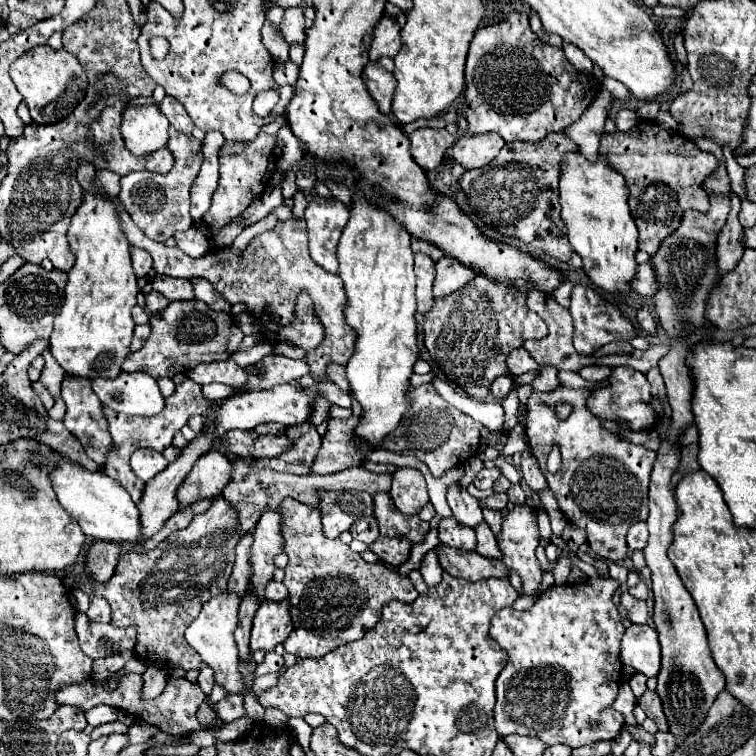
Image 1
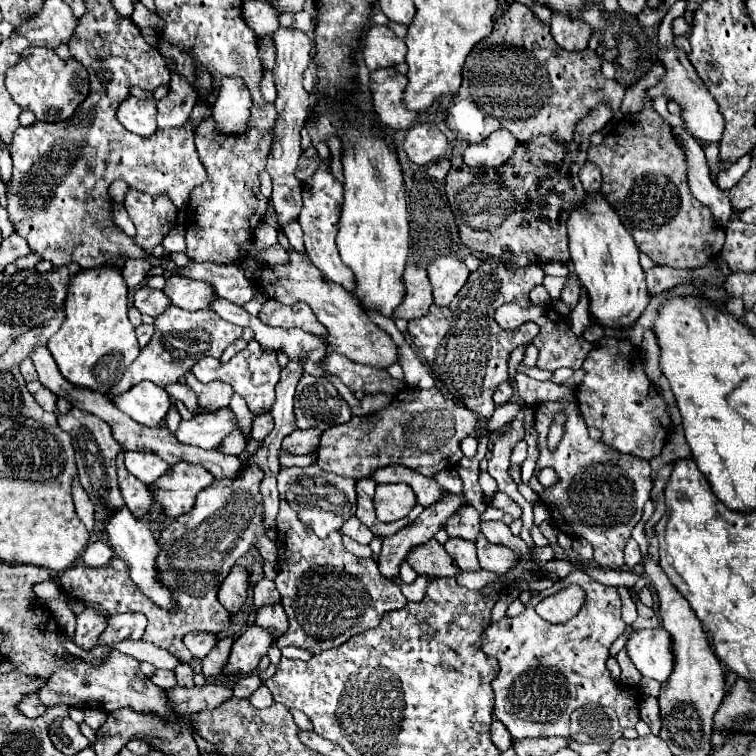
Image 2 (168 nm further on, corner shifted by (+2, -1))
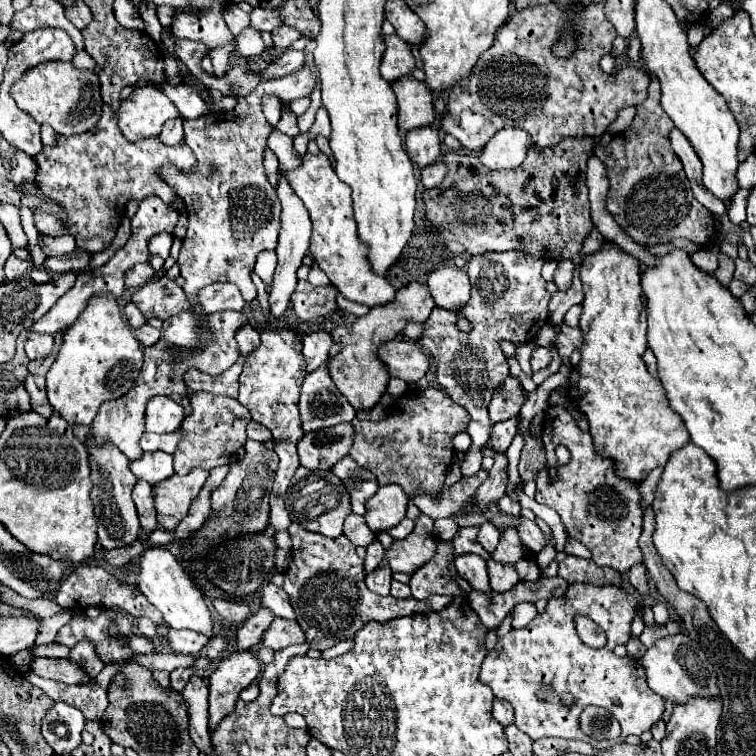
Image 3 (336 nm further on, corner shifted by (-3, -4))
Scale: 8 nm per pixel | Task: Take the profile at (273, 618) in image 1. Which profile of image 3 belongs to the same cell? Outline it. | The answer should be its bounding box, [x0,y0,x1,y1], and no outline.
[208,651,260,733]

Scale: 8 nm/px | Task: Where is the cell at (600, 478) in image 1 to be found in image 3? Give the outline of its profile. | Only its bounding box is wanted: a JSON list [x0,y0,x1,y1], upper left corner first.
[536,407,642,573]

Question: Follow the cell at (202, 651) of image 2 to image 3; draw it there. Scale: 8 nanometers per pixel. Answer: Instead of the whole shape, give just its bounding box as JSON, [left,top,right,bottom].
[166,629,208,655]

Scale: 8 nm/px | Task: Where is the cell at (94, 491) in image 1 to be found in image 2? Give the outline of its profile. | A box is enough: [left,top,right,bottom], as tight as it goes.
[103,506,173,610]

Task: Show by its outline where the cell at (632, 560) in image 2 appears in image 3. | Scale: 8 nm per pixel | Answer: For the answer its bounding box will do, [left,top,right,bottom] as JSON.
[628,563,650,597]

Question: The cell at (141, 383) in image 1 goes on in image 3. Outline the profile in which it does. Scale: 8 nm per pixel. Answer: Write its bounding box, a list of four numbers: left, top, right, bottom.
[146,397,184,433]

